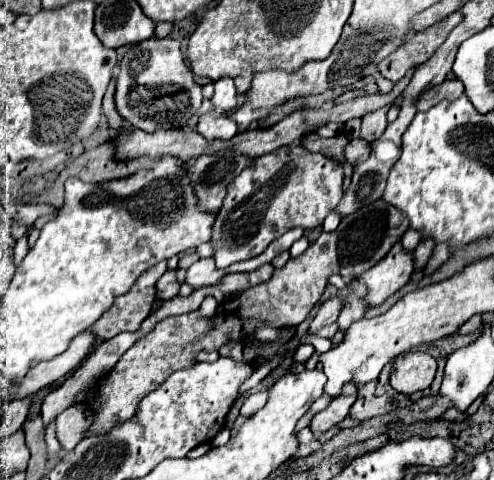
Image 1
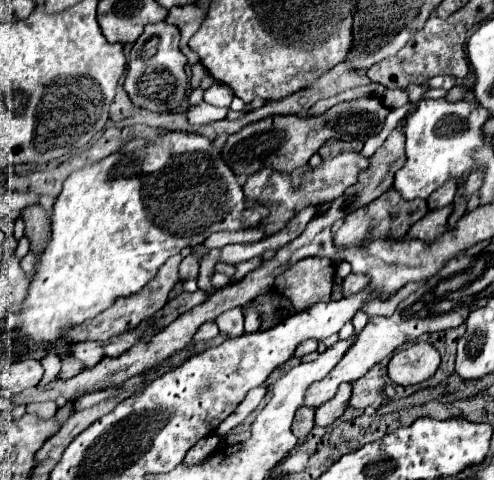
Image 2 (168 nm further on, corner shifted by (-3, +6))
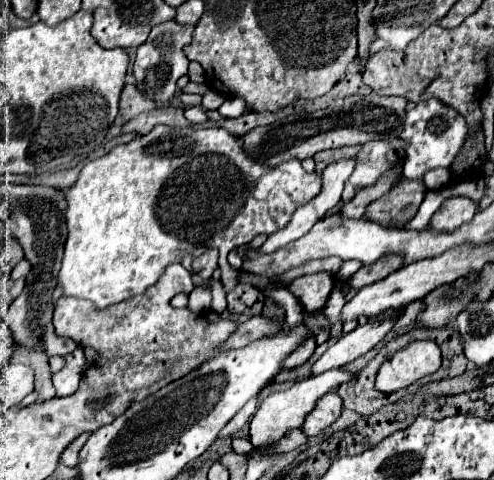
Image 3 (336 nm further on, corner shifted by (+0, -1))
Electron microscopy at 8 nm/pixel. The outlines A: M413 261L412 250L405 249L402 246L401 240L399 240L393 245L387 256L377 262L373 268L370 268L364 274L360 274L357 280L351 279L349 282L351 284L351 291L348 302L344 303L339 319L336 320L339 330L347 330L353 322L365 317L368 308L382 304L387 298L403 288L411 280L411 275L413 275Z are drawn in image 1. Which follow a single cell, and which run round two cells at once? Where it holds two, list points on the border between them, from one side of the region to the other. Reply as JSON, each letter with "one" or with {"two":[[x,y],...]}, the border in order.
{"A":{"two":[[357,279],[366,288],[365,300],[370,306]]}}

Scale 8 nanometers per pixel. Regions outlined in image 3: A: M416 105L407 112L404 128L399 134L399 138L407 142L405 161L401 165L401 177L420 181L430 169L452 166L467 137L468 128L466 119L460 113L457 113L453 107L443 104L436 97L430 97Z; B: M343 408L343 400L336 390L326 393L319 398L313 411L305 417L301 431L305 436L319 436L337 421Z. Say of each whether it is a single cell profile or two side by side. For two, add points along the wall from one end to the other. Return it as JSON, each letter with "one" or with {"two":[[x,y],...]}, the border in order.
{"A":"one","B":"one"}

